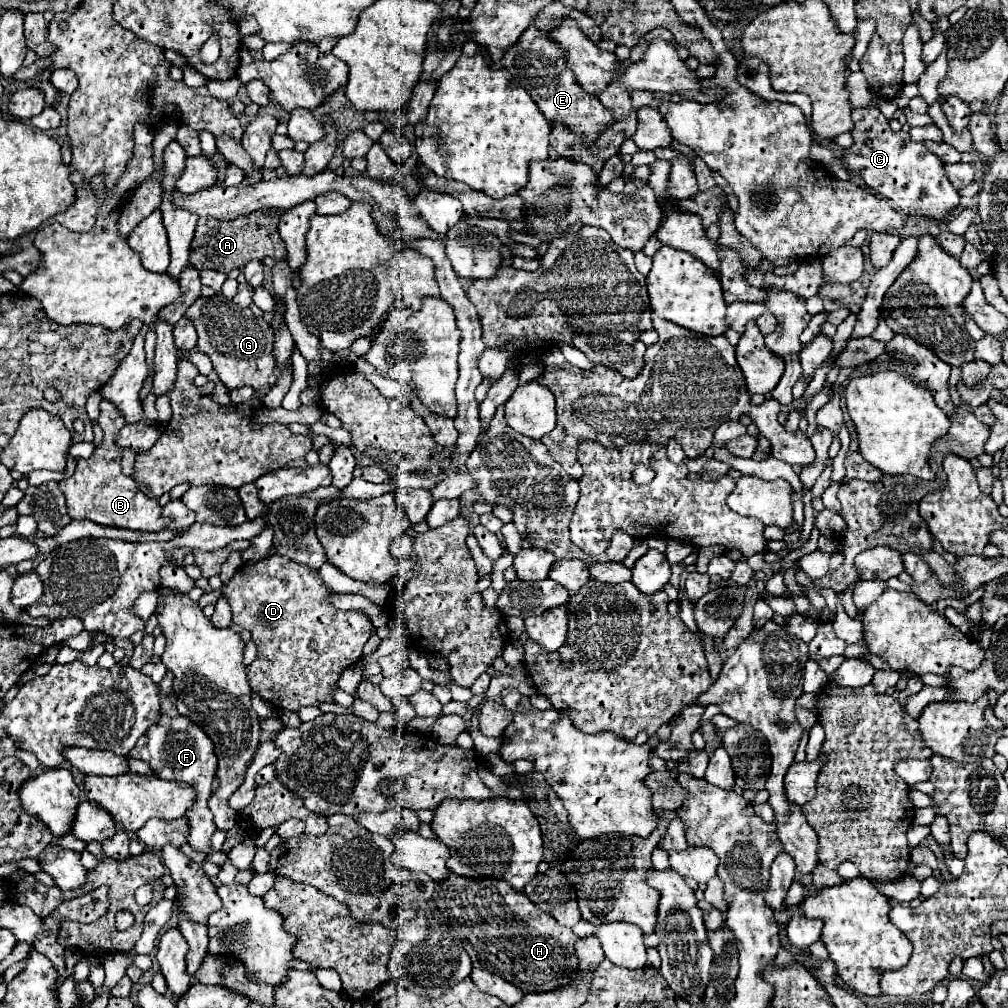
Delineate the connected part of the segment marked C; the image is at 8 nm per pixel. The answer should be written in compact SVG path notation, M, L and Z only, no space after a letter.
M877 107L853 109L853 123L855 129L851 135L855 143L845 151L843 165L869 189L879 193L883 199L893 201L897 211L903 211L905 215L925 215L947 221L947 217L959 207L961 197L947 181L941 159L927 151L923 143L911 141L907 133L891 131L889 121Z

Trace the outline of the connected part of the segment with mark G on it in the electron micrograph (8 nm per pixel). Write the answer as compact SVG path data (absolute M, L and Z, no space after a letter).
M221 293L213 297L201 297L189 307L185 317L195 325L199 343L197 349L203 351L217 371L223 385L231 389L239 387L267 387L269 375L275 367L273 355L273 329L263 317L255 317L249 307L239 307Z

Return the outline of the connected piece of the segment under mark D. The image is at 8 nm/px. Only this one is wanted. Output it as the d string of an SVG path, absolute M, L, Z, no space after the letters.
M267 555L257 563L243 563L229 585L223 587L233 611L233 623L249 629L257 643L257 659L247 667L249 683L255 695L273 707L299 711L305 705L333 703L331 689L337 687L341 673L363 659L363 645L373 633L373 623L365 611L339 611L331 603L331 591L323 585L319 571L291 561L285 555Z

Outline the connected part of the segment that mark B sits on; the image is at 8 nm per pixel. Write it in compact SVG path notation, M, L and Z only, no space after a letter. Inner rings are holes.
M107 399L101 401L101 415L99 415L97 423L103 429L101 445L97 445L97 449L93 451L93 455L89 459L77 459L75 473L71 477L59 481L59 487L61 487L61 491L63 491L65 499L67 499L69 517L77 519L77 521L89 519L89 521L93 521L97 525L121 527L121 529L131 529L131 531L149 531L151 533L151 531L165 529L171 523L171 519L161 515L159 501L147 497L145 493L141 493L137 489L137 483L129 475L125 475L121 471L123 449L117 447L115 435L125 425L125 419L121 419L117 407L113 407L113 403L109 403ZM91 489L93 489L93 493L91 493Z

